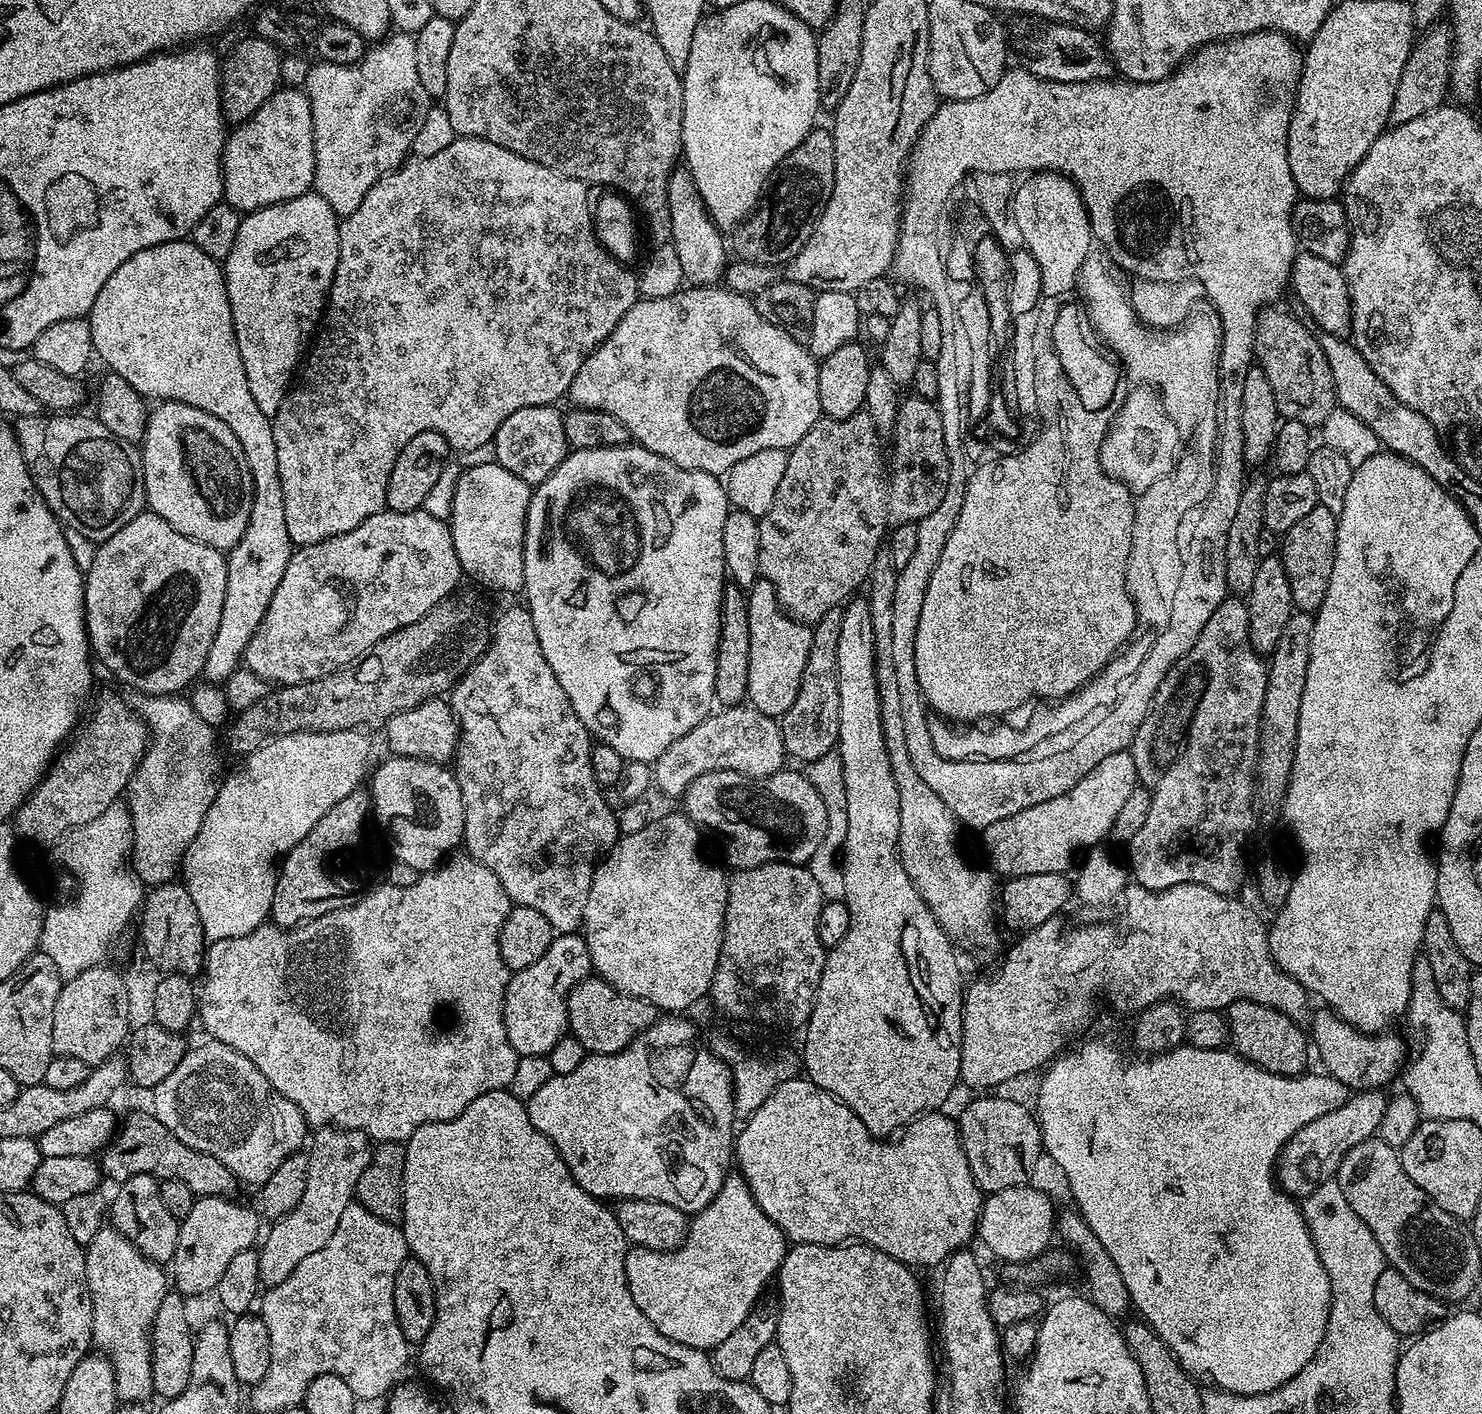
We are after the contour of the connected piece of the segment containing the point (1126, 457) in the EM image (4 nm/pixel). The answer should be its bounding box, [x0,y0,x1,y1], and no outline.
[1100,400,1182,492]

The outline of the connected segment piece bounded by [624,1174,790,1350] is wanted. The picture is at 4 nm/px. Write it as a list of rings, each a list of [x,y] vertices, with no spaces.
[[[729,1174],[722,1182],[722,1190],[701,1212],[691,1217],[688,1225],[688,1237],[672,1252],[655,1252],[650,1248],[629,1247],[624,1265],[626,1266],[626,1282],[630,1286],[630,1294],[634,1294],[634,1302],[638,1302],[638,1310],[650,1318],[652,1325],[666,1338],[678,1342],[682,1346],[690,1346],[701,1350],[711,1350],[718,1342],[726,1342],[746,1314],[755,1306],[756,1300],[765,1295],[768,1283],[773,1283],[779,1273],[780,1263],[788,1253],[790,1241],[779,1226],[766,1218],[762,1206],[754,1202],[754,1194],[750,1194],[748,1184],[739,1174]]]

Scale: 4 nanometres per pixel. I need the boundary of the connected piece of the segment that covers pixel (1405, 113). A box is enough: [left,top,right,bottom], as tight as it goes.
[1389,26,1452,125]

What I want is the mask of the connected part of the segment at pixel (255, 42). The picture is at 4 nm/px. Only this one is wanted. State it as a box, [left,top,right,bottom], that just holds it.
[220,34,281,125]

